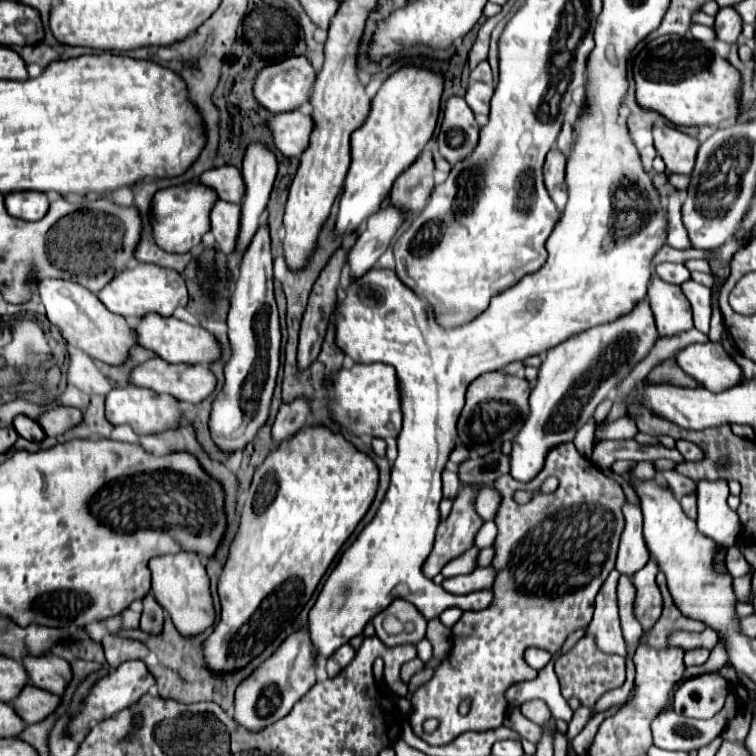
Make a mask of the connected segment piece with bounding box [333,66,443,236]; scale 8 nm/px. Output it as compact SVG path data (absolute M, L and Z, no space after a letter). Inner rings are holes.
M413 66L401 68L383 82L371 100L371 112L363 126L351 134L351 166L345 178L343 194L339 198L339 210L333 228L335 236L355 234L361 224L379 210L397 176L417 160L433 136L439 116L441 92L441 76Z

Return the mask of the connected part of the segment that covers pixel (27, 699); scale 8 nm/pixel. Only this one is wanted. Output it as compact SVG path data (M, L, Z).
M27 684L19 696L11 702L13 710L21 716L21 720L25 724L35 724L35 722L41 722L47 714L51 714L55 710L55 706L59 704L59 696L47 692L47 690L41 690L41 688L35 688L31 684Z

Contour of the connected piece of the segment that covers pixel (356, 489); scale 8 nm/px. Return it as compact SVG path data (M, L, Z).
M319 426L319 428L305 428L303 432L291 436L287 442L281 442L279 448L273 450L267 456L267 460L255 470L255 476L253 476L253 482L249 486L247 498L245 498L245 502L241 506L241 518L239 518L237 534L233 538L227 562L225 562L223 572L221 572L219 582L217 582L217 594L219 594L219 602L221 602L221 618L219 618L215 630L207 636L207 640L201 646L207 670L211 670L215 676L221 676L221 674L231 674L231 672L237 672L237 670L245 668L253 658L257 658L299 616L299 612L303 610L303 606L307 604L311 594L315 592L319 580L327 572L329 564L333 562L333 558L337 556L341 546L347 542L347 538L353 534L353 530L357 528L357 524L361 522L361 518L369 510L369 506L371 506L371 502L375 498L375 492L377 492L377 480L379 480L379 470L377 470L375 462L367 454L359 452L353 444L349 444L343 436L333 434L331 430L327 430L323 426Z

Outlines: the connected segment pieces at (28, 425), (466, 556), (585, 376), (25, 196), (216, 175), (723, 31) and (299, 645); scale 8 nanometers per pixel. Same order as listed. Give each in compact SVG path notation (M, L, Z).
M15 416L15 420L13 420L13 428L15 428L17 434L23 436L25 440L41 442L41 440L45 438L41 426L39 426L33 418L29 418L29 416Z
M469 548L467 552L463 552L459 558L451 560L449 564L445 564L445 568L441 570L441 574L445 578L453 578L453 576L459 576L459 574L469 574L475 570L475 558L477 558L477 552L479 548Z
M639 302L635 310L611 324L595 326L583 334L569 338L561 346L547 352L539 378L529 396L529 416L511 448L511 476L519 482L529 482L543 470L547 450L551 446L571 442L577 430L587 424L595 408L615 394L615 388L629 376L633 366L643 360L657 338L655 320L647 302Z
M15 192L5 196L5 208L13 218L41 220L49 210L49 200L43 192Z
M235 166L211 168L211 170L203 172L197 178L197 182L203 184L203 186L209 186L209 188L215 188L217 196L225 202L239 204L243 200L243 194L245 194L241 172Z
M721 8L715 14L715 32L717 32L717 40L727 42L727 44L735 44L735 40L741 34L741 18L733 8Z
M307 628L291 634L275 654L265 660L235 692L235 722L245 730L263 730L271 722L289 714L293 704L315 684L315 660L313 648L307 636Z

